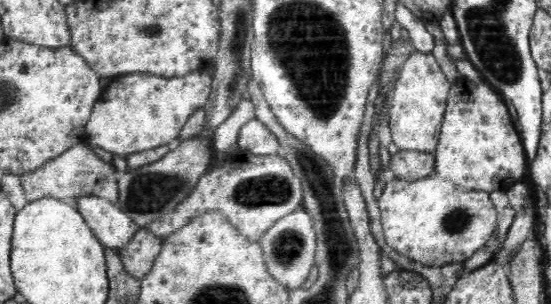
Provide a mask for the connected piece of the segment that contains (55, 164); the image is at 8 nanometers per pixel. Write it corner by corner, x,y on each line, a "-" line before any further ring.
84,141
68,148
54,159
48,160
43,166
20,175
20,181
29,203
45,197
75,201
91,198
91,196
105,199
109,203
117,203
121,175
122,172
117,171
111,162
105,163
99,159

